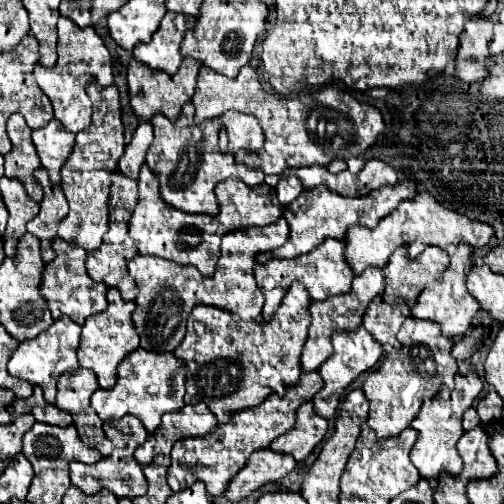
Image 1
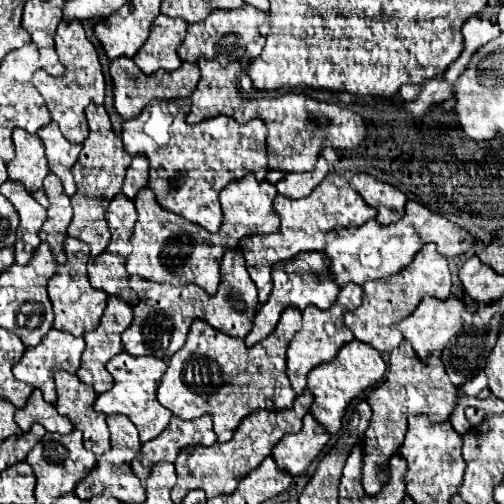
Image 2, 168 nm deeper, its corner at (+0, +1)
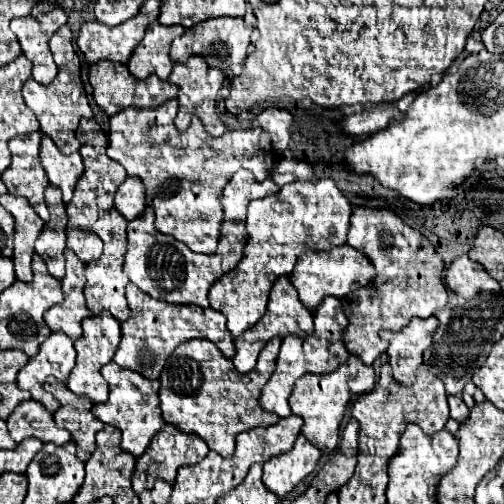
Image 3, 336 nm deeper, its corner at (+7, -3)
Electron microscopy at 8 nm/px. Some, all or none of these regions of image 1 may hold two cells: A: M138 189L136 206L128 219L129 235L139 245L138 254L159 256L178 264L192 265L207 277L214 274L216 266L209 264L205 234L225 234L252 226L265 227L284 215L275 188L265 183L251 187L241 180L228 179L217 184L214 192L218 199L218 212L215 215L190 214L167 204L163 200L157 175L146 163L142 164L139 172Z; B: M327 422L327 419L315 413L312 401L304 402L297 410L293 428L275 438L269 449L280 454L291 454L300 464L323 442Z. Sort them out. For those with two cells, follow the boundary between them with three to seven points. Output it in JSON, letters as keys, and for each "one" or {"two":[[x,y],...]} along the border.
{"A":"one","B":"one"}

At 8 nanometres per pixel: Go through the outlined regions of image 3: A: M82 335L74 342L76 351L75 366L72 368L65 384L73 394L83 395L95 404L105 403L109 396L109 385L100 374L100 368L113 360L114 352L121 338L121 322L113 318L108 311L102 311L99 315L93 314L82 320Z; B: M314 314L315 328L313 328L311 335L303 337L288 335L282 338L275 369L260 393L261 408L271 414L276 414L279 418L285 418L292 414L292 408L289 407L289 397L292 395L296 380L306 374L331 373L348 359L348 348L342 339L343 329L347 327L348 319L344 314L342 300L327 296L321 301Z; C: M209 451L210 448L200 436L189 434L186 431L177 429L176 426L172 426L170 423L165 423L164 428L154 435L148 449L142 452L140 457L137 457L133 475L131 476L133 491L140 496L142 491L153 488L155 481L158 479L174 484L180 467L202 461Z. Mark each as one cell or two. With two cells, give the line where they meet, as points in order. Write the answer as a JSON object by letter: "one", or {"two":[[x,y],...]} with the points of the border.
{"A":"one","B":"one","C":"one"}

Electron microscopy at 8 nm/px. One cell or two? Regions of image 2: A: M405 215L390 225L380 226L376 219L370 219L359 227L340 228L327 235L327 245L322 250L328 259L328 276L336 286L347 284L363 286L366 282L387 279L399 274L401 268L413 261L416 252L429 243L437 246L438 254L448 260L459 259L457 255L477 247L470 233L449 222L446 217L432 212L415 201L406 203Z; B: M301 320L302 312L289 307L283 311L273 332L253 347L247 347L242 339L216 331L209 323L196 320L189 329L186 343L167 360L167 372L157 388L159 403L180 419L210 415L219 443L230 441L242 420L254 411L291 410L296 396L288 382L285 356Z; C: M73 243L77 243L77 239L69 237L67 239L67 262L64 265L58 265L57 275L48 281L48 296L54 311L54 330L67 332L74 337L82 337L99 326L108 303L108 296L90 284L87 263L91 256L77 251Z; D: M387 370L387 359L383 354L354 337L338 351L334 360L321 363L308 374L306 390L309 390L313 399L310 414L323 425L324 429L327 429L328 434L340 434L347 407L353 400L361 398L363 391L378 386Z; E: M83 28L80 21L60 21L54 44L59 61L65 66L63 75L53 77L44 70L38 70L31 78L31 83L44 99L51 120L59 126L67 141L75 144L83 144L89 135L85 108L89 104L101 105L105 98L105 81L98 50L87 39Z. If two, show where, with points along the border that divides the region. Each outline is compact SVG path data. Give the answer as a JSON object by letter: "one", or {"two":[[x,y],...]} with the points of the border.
{"A":"one","B":"one","C":"one","D":"one","E":"one"}

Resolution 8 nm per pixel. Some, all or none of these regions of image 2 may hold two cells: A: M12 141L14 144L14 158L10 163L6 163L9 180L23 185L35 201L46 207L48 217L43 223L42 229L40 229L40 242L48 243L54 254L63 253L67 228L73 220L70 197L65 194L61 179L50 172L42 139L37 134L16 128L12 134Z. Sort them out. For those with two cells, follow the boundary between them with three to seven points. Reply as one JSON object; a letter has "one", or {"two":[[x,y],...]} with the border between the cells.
{"A":{"two":[[49,171],[43,180],[43,189],[49,203],[47,208]]}}

